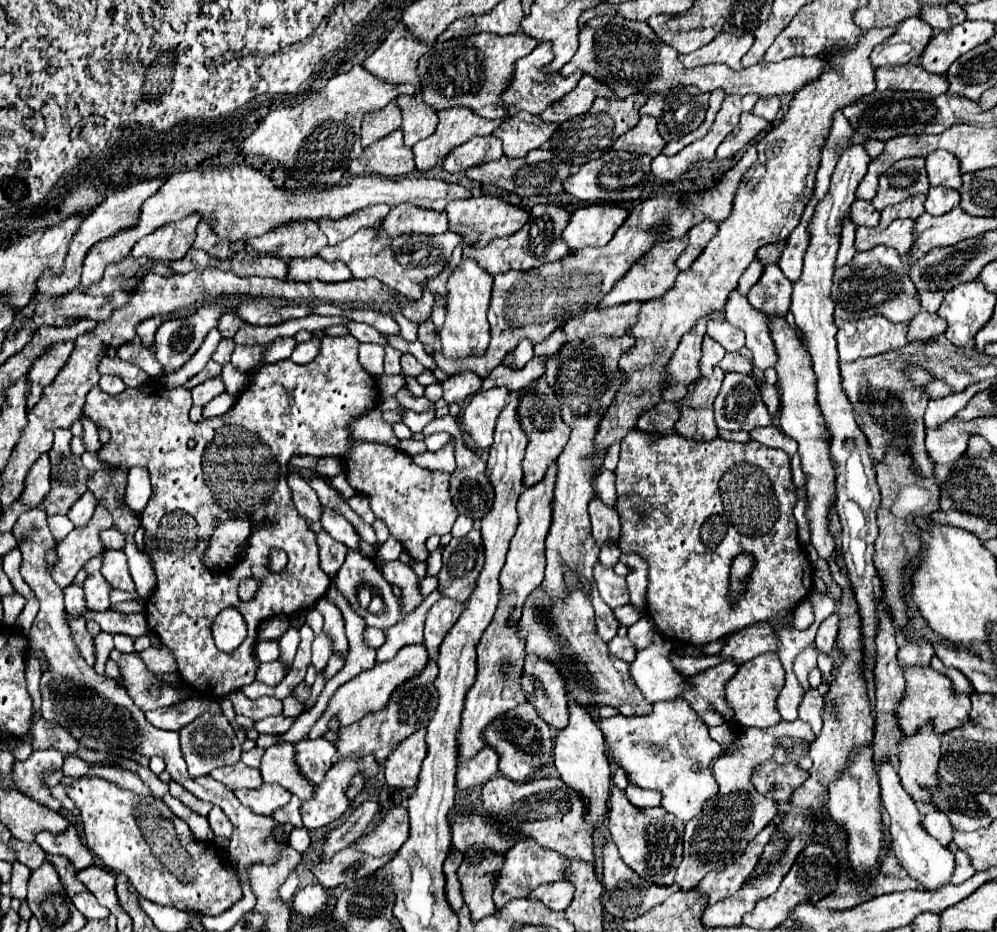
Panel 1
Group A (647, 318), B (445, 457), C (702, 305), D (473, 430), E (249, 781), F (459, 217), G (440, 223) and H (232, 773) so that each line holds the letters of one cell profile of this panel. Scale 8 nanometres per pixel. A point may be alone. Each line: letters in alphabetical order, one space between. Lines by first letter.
A C
B
D
E H
F
G

